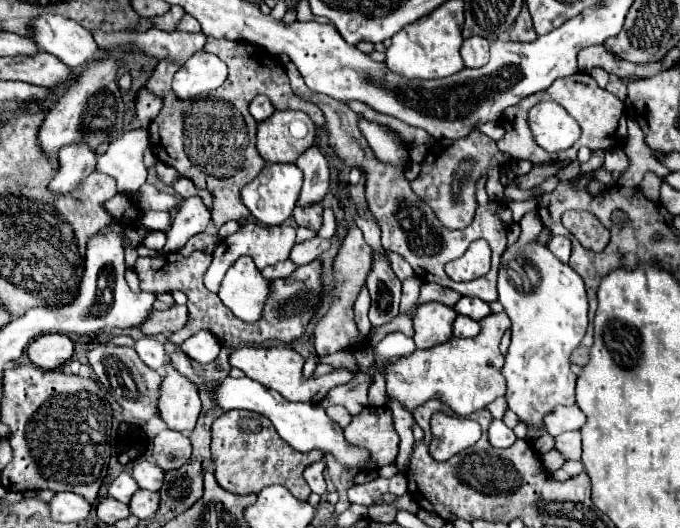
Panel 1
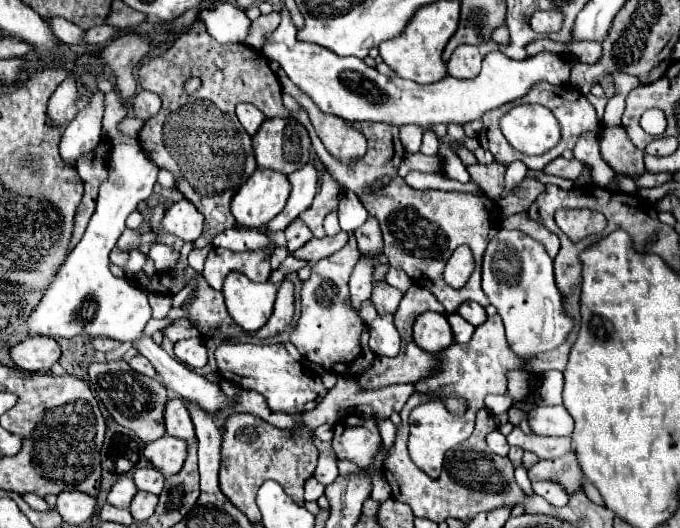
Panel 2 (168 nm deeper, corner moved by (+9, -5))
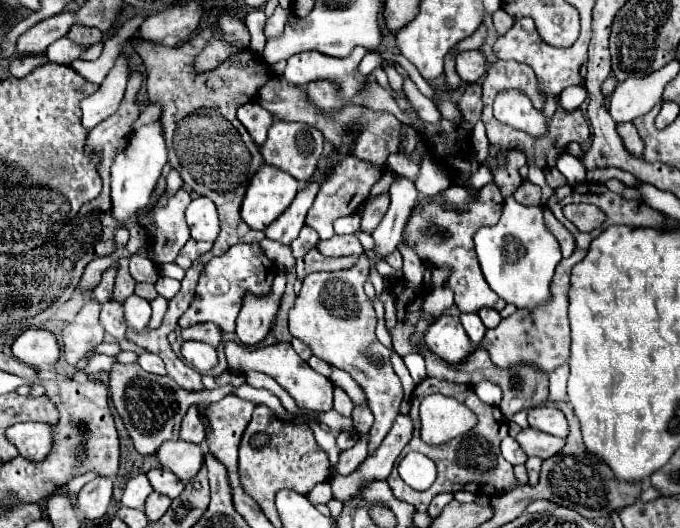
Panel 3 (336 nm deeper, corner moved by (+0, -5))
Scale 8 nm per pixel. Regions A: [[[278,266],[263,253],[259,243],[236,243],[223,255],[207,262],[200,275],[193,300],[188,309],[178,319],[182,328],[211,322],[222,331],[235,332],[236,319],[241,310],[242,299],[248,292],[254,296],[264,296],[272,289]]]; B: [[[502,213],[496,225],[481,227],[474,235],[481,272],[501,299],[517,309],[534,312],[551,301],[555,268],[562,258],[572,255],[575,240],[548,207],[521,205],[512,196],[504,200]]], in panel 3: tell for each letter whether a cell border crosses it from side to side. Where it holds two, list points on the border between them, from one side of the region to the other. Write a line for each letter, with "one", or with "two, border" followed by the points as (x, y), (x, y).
A: one
B: two, border (543, 207), (542, 217), (544, 226), (559, 245), (562, 257)

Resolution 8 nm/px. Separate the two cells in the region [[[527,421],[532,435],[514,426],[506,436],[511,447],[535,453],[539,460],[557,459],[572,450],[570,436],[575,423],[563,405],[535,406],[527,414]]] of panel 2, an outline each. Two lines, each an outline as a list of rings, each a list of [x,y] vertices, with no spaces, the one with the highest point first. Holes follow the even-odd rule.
[[[563,405],[535,406],[527,414],[532,434],[553,437],[570,437],[575,423]]]
[[[514,426],[512,432],[506,436],[506,440],[511,447],[535,453],[539,460],[557,459],[572,450],[570,437],[530,435],[524,433],[519,426]]]

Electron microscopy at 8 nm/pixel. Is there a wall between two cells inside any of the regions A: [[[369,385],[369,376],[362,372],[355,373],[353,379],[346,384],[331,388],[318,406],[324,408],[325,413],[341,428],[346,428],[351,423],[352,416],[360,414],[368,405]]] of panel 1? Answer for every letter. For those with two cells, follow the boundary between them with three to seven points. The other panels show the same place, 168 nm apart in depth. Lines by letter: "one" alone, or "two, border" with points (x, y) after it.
A: two, border (325, 409), (330, 404), (339, 404), (352, 415)

